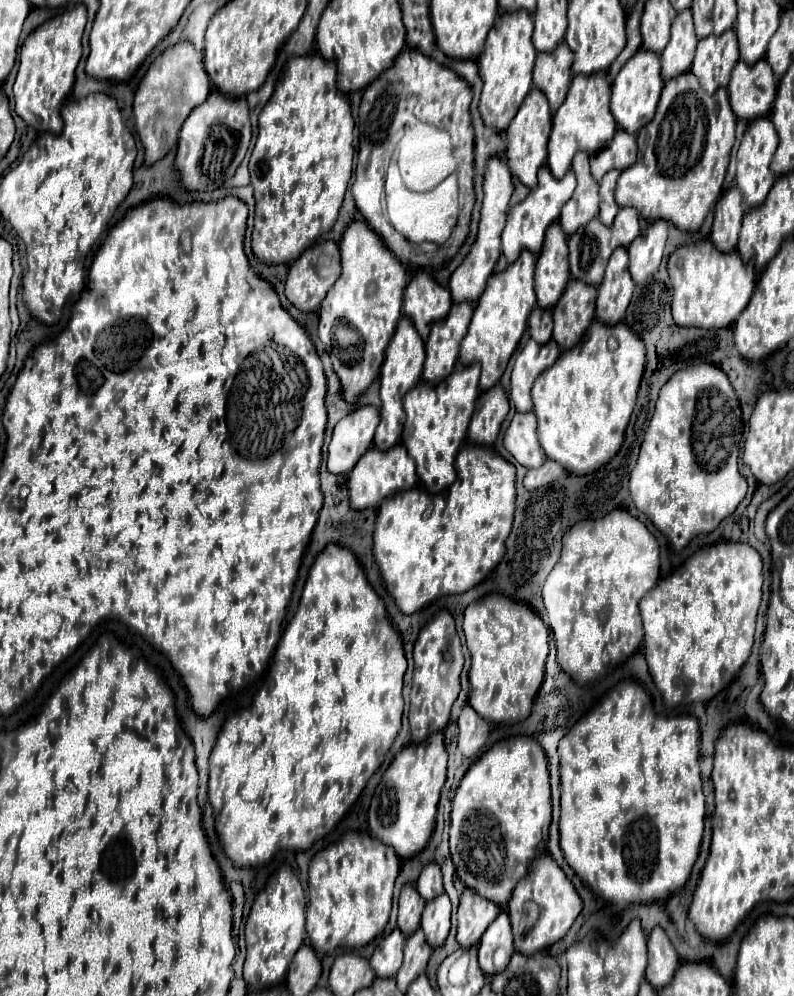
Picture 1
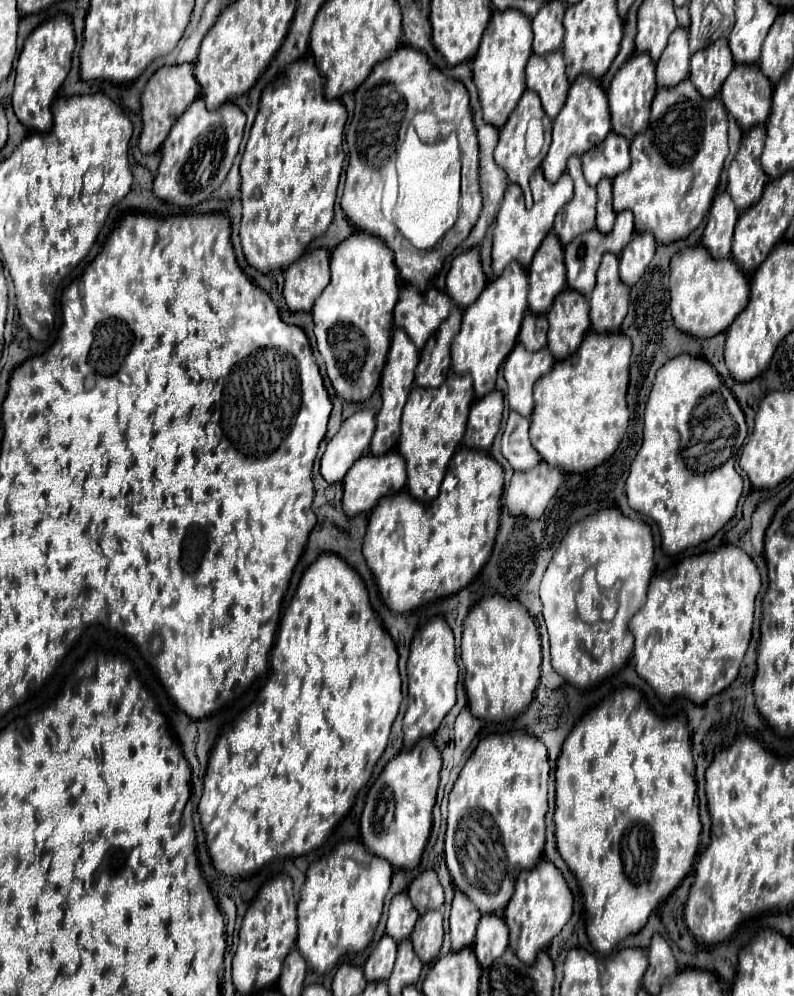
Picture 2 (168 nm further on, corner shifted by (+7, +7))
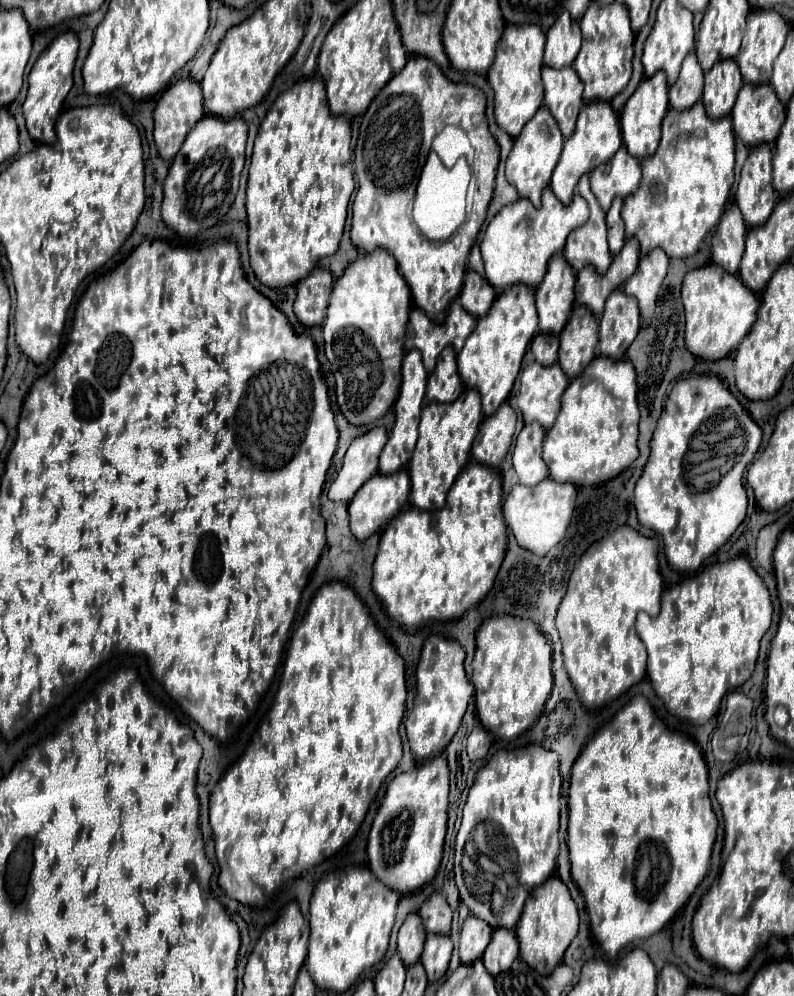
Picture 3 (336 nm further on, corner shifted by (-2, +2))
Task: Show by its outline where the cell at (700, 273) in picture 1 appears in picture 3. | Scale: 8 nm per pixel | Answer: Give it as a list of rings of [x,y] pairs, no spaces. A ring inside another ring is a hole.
[[[705,264],[685,274],[681,298],[685,306],[685,346],[693,356],[705,360],[725,358],[751,330],[757,320],[759,300],[745,284],[741,284],[739,276],[725,272],[725,268],[717,264]]]

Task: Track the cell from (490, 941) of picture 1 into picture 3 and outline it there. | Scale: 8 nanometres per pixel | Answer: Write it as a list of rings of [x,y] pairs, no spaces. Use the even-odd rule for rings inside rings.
[[[495,928],[491,942],[483,954],[483,964],[489,970],[489,974],[497,976],[505,968],[509,968],[517,956],[519,956],[519,948],[517,948],[515,932],[513,930],[505,932],[505,928]]]

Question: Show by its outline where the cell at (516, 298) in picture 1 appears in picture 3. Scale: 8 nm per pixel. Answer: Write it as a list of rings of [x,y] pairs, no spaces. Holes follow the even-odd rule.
[[[513,284],[497,296],[493,308],[489,310],[489,316],[477,320],[475,330],[465,340],[465,346],[457,356],[457,366],[463,384],[467,388],[479,390],[485,416],[493,414],[499,408],[499,404],[507,400],[513,382],[519,374],[523,354],[529,342],[533,340],[535,332],[537,332],[535,292],[525,284]]]

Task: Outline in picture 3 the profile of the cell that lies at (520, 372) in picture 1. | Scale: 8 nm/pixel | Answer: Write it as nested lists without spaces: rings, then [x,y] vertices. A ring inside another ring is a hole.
[[[537,362],[527,364],[521,370],[521,392],[517,396],[523,420],[537,420],[543,428],[551,428],[559,412],[559,398],[567,384],[569,378],[565,372],[561,372],[561,366],[557,362],[551,366]]]

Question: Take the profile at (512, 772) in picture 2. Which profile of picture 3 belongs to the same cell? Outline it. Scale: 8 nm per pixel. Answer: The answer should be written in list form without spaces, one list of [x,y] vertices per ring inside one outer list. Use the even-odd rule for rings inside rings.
[[[537,744],[511,752],[497,750],[475,774],[457,832],[455,884],[467,908],[493,928],[515,928],[529,892],[555,872],[559,854],[559,790],[561,774],[557,754]]]

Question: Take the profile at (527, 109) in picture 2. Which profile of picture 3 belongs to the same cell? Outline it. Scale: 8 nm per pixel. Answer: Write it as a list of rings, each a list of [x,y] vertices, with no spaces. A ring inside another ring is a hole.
[[[545,106],[537,110],[537,114],[529,120],[529,124],[525,124],[525,128],[521,130],[521,136],[517,136],[513,142],[511,154],[505,164],[507,182],[517,188],[519,196],[529,198],[537,208],[541,206],[541,190],[549,184],[553,168],[561,156],[561,148],[563,148],[563,134],[559,132],[555,118]]]

